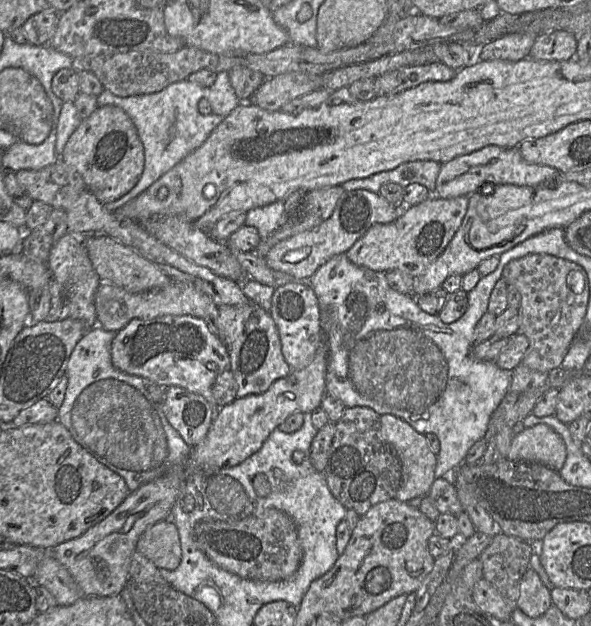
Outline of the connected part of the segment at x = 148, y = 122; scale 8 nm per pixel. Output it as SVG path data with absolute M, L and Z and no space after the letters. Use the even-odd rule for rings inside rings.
M228 72L218 73L214 84L209 87L185 79L172 83L157 93L130 97L118 97L104 89L97 97L97 106L116 106L130 117L144 147L144 169L139 181L127 194L116 201L103 204L103 208L112 213L144 192L188 154L199 148L240 103ZM203 98L211 105L212 113L209 115L202 115L198 111L198 103Z

